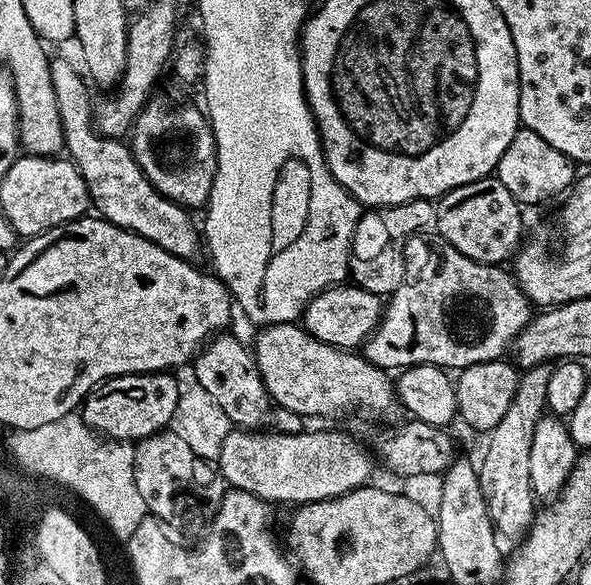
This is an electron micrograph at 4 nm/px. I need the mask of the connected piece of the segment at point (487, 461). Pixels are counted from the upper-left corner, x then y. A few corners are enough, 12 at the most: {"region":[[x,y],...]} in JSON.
{"region":[[551,363],[520,374],[477,463],[491,524],[522,539],[537,514],[533,429]]}

